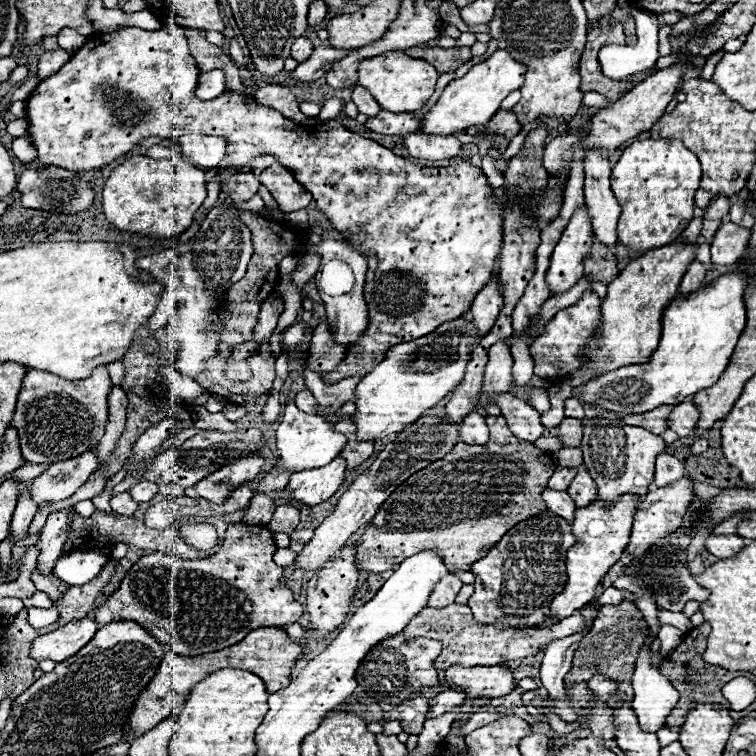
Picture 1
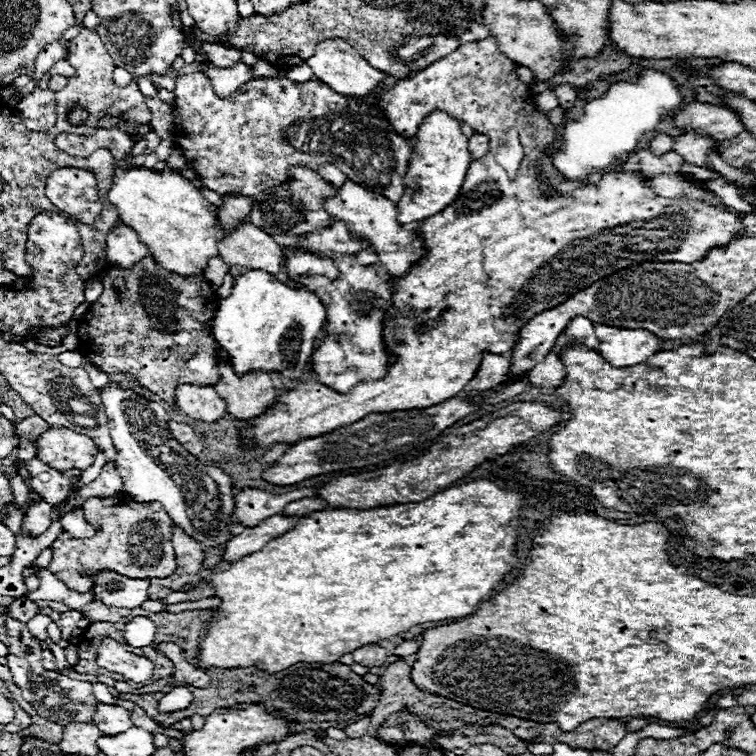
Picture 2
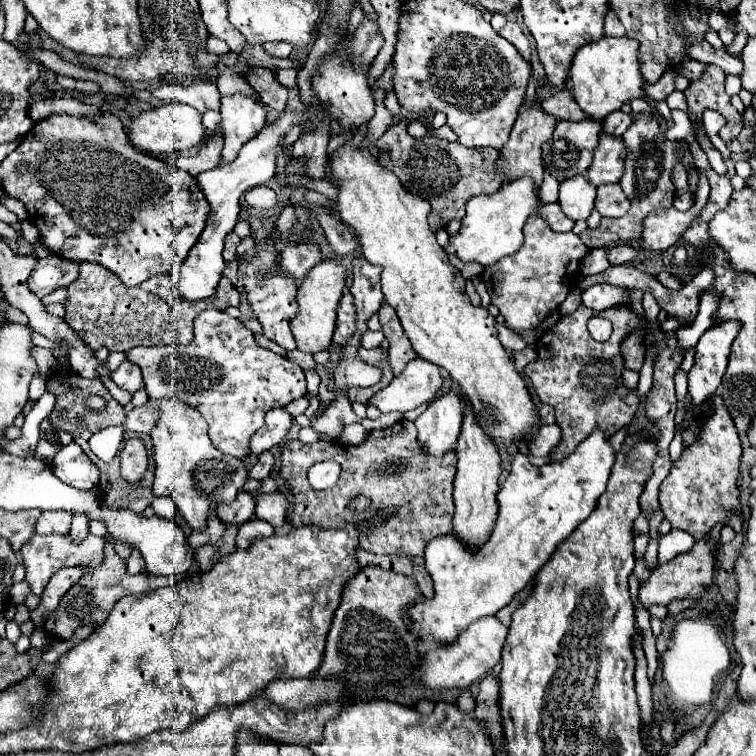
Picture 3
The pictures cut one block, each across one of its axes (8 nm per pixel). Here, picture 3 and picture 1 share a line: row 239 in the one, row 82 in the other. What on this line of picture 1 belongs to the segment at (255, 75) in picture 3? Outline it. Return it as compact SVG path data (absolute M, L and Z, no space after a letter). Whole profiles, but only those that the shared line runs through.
M210 70L210 72L200 74L198 88L196 88L198 98L212 100L224 92L226 92L226 86L224 86L224 72L222 70Z

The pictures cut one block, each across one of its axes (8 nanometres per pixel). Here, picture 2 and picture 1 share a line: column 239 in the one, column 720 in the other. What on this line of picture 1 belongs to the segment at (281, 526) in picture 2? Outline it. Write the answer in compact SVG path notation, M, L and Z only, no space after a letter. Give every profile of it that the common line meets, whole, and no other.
M710 534L706 536L706 550L720 560L736 556L744 546L744 538L736 534Z

